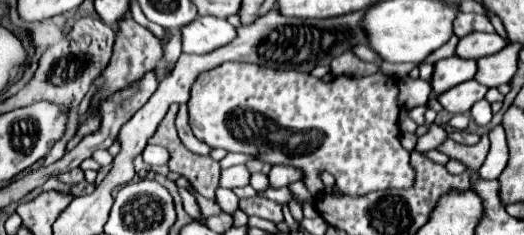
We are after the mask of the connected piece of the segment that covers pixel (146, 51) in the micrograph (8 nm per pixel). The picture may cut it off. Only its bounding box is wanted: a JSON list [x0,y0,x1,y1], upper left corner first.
[67,18,163,152]

